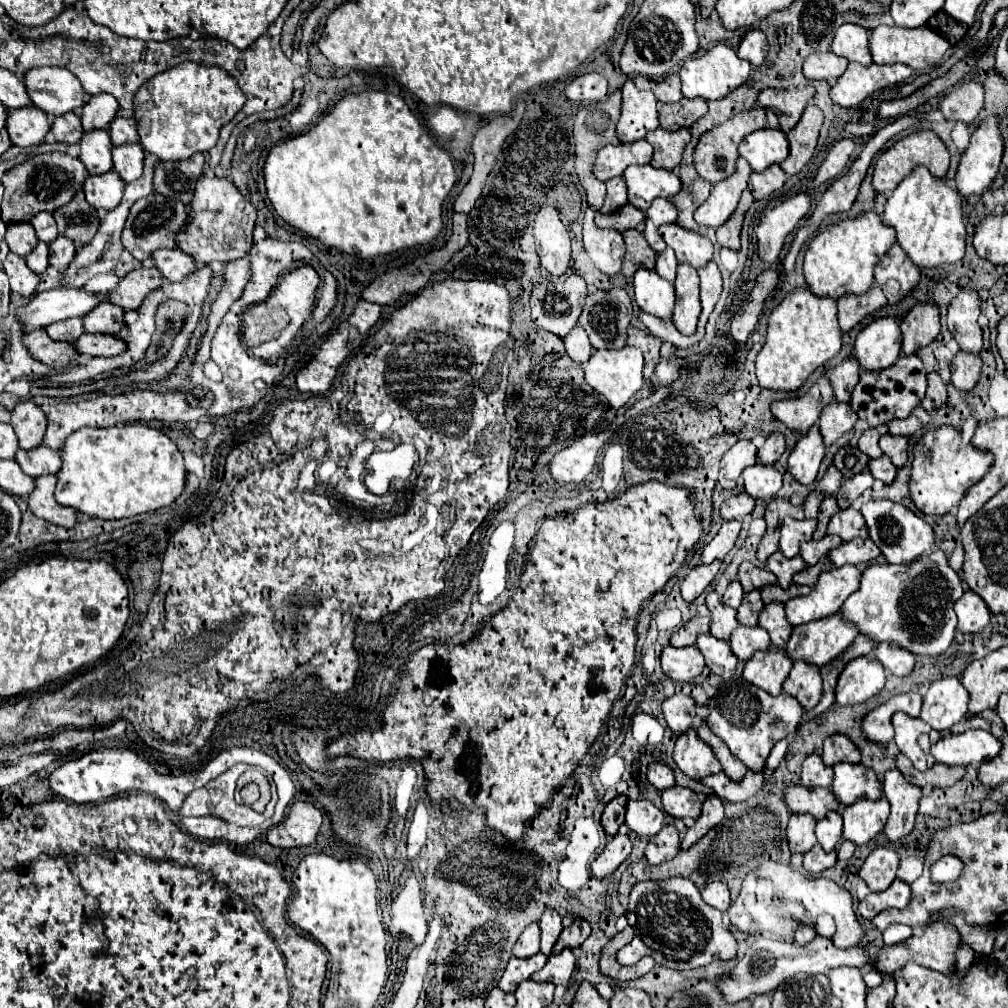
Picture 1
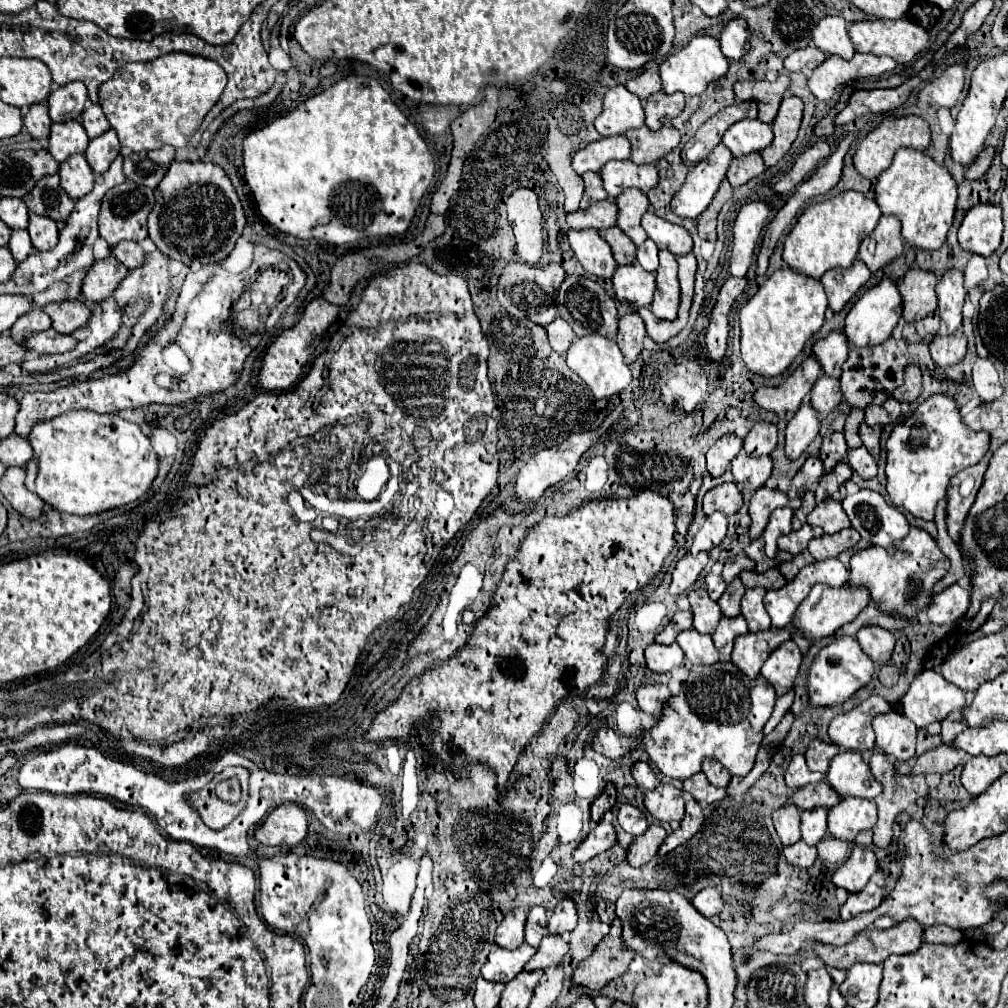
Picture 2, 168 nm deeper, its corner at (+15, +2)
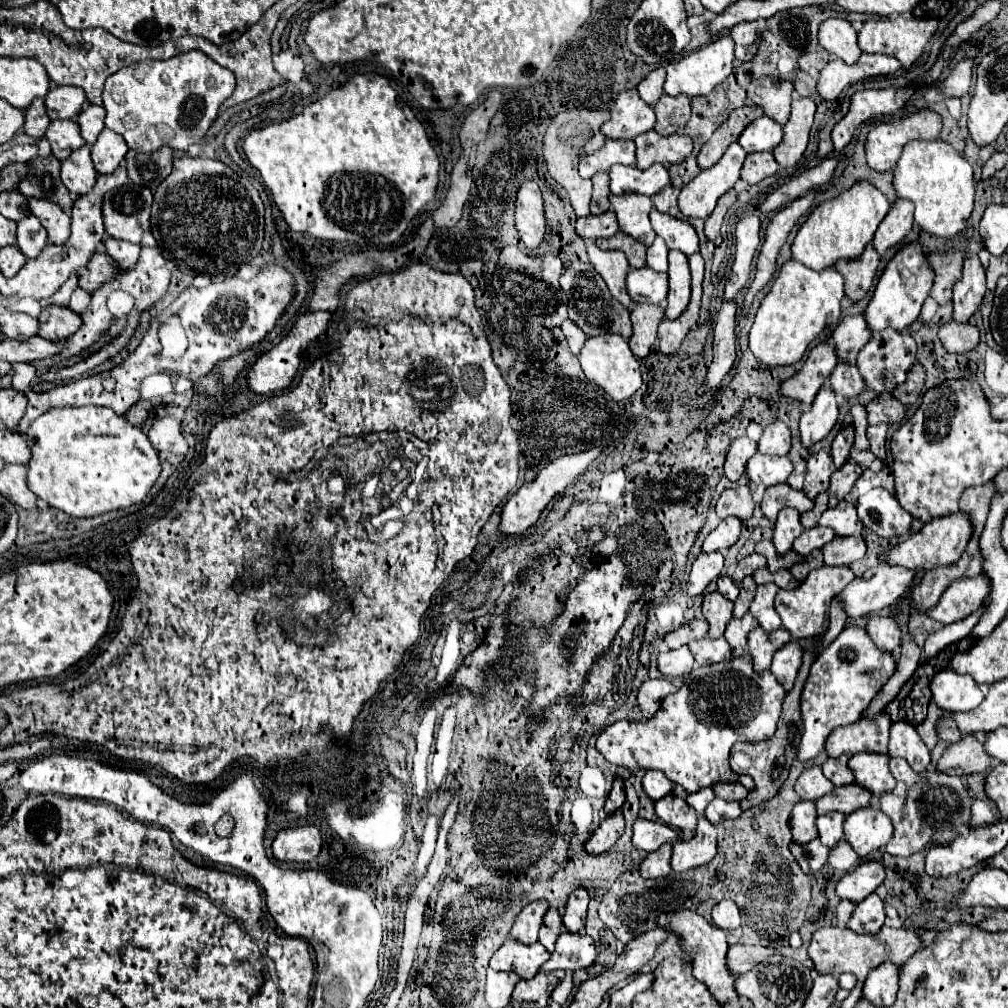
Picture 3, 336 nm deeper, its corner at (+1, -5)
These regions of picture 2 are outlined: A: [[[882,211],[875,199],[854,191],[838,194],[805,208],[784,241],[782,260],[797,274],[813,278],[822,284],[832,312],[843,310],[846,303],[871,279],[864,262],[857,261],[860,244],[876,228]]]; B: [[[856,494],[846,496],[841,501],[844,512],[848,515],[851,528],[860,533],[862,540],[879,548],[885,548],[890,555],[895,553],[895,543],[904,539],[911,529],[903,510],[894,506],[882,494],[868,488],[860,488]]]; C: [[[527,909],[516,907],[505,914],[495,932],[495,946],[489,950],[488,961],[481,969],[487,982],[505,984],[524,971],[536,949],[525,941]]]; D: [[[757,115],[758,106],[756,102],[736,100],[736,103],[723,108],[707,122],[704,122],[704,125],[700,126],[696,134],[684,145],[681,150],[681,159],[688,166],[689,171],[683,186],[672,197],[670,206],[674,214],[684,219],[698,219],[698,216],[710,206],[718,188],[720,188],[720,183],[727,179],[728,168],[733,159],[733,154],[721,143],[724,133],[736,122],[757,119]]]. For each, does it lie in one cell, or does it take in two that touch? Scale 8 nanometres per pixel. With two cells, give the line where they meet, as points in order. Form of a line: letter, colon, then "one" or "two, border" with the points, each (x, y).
A: two, border (856, 261), (847, 268), (835, 267), (828, 269), (819, 280)
B: one
C: two, border (525, 941), (514, 949), (495, 945)
D: two, border (720, 143), (708, 155), (689, 168)

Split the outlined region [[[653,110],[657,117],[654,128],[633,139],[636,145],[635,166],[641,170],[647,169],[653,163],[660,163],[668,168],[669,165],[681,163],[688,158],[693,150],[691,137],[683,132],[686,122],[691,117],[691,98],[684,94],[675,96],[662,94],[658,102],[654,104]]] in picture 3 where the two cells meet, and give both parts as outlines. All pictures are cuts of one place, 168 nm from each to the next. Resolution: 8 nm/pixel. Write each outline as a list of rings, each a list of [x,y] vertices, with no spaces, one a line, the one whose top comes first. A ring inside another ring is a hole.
[[[662,94],[653,110],[657,117],[654,131],[659,135],[672,135],[683,132],[686,122],[691,117],[691,98],[680,94],[670,96]]]
[[[646,131],[633,139],[636,145],[635,166],[647,169],[653,163],[660,163],[668,168],[669,165],[681,163],[692,154],[693,141],[684,132],[672,135],[659,135],[654,131]]]

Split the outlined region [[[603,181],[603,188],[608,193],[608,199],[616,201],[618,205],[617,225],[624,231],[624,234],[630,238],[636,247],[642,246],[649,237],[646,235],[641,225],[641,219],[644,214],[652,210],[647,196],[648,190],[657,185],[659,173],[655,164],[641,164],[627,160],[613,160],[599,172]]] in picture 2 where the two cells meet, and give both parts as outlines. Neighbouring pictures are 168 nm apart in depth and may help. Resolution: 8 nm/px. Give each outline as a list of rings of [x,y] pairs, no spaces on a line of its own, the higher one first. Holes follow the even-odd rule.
[[[613,160],[599,172],[603,188],[608,193],[608,199],[615,201],[624,190],[637,188],[647,193],[659,181],[659,173],[655,164],[641,164],[627,160]]]
[[[632,188],[624,190],[620,197],[615,198],[618,205],[617,225],[624,231],[636,247],[642,246],[649,237],[641,225],[644,214],[652,210],[647,193]]]

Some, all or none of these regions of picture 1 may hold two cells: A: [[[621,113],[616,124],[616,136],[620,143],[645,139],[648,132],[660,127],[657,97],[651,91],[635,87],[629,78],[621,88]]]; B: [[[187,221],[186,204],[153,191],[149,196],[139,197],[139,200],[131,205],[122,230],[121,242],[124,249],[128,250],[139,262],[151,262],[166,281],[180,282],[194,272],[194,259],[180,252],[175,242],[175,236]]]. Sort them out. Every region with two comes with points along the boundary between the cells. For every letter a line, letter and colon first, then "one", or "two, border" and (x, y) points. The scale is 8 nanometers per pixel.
A: one
B: two, border (175, 247), (156, 249), (150, 255), (150, 261)

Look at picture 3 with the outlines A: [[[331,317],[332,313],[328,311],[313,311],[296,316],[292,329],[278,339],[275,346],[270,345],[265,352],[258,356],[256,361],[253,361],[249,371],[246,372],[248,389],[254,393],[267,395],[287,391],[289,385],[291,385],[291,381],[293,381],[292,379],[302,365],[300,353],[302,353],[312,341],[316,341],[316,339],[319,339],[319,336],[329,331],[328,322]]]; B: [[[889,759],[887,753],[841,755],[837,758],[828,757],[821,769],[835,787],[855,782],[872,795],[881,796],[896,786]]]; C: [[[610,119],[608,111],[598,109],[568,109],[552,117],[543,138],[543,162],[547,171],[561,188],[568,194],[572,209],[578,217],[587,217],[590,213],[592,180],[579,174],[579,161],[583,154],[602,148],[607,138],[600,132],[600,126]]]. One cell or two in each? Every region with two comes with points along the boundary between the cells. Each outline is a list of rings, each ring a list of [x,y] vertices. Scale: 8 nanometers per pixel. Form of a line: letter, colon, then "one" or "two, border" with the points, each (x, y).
A: one
B: two, border (850, 756), (847, 766), (851, 770), (855, 781)
C: one

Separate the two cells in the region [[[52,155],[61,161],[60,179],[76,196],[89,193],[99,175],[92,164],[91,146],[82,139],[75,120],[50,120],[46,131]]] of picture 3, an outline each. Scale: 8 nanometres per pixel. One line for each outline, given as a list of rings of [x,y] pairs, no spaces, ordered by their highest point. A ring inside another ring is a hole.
[[[73,119],[50,120],[45,136],[50,141],[52,155],[61,162],[65,161],[75,149],[82,148],[86,144],[78,123]]]
[[[89,144],[75,149],[65,161],[61,162],[60,179],[68,188],[68,192],[76,196],[89,193],[96,185],[97,175],[99,174],[92,164]]]

